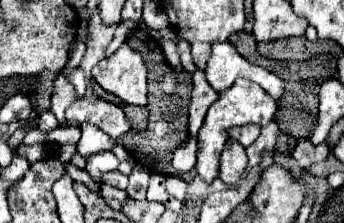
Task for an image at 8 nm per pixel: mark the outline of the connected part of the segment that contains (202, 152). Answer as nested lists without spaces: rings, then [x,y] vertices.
[[[237,78],[231,88],[219,94],[219,98],[209,106],[209,112],[203,120],[203,126],[199,130],[199,150],[197,150],[197,174],[207,182],[213,184],[213,180],[219,176],[219,164],[221,164],[221,150],[227,140],[227,130],[231,126],[243,126],[243,124],[261,124],[267,126],[267,122],[273,120],[273,114],[277,110],[277,102],[271,100],[271,96],[265,94],[265,90],[251,80]]]

